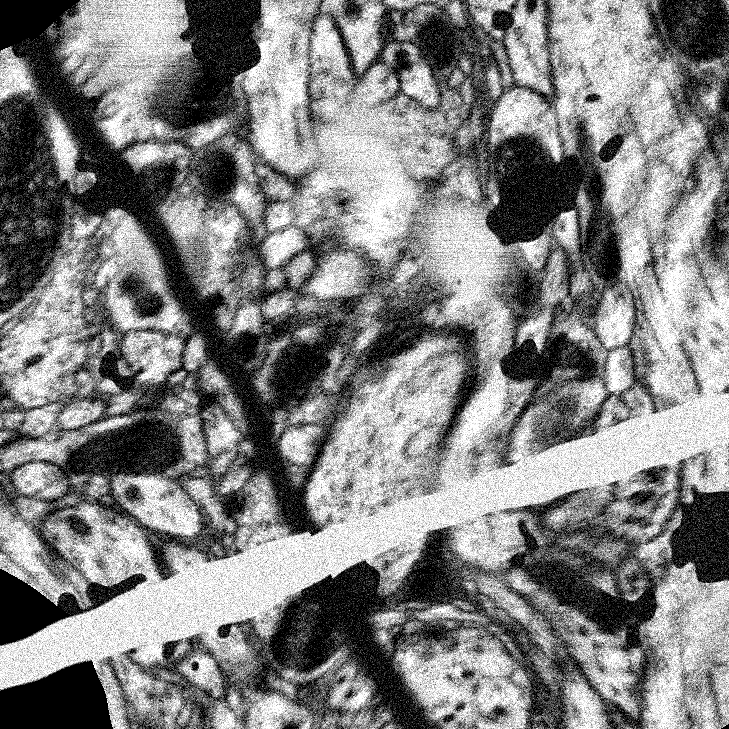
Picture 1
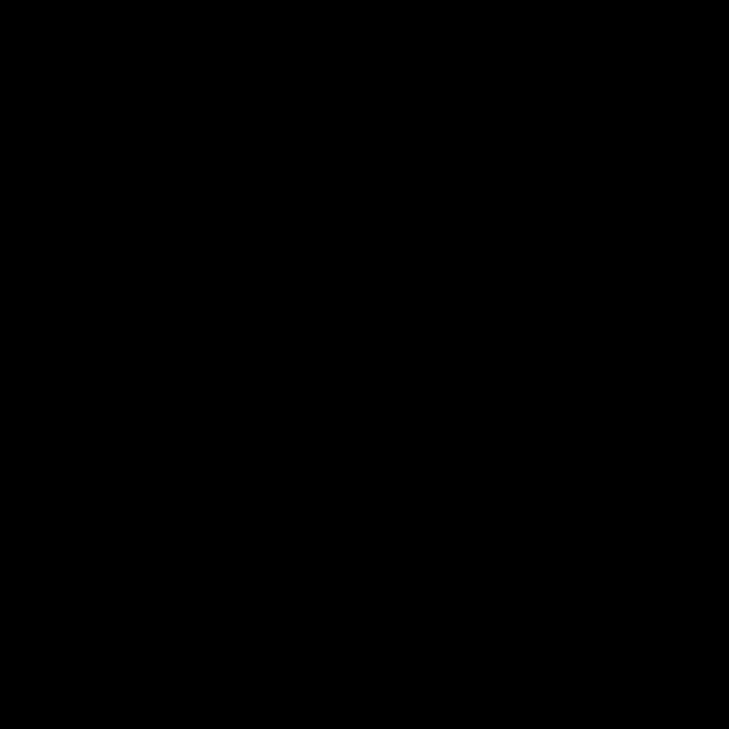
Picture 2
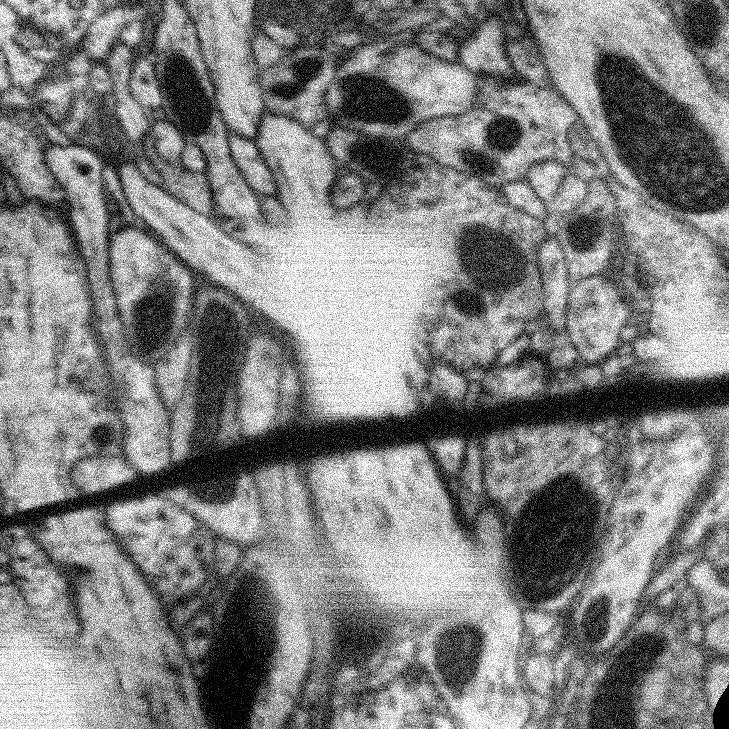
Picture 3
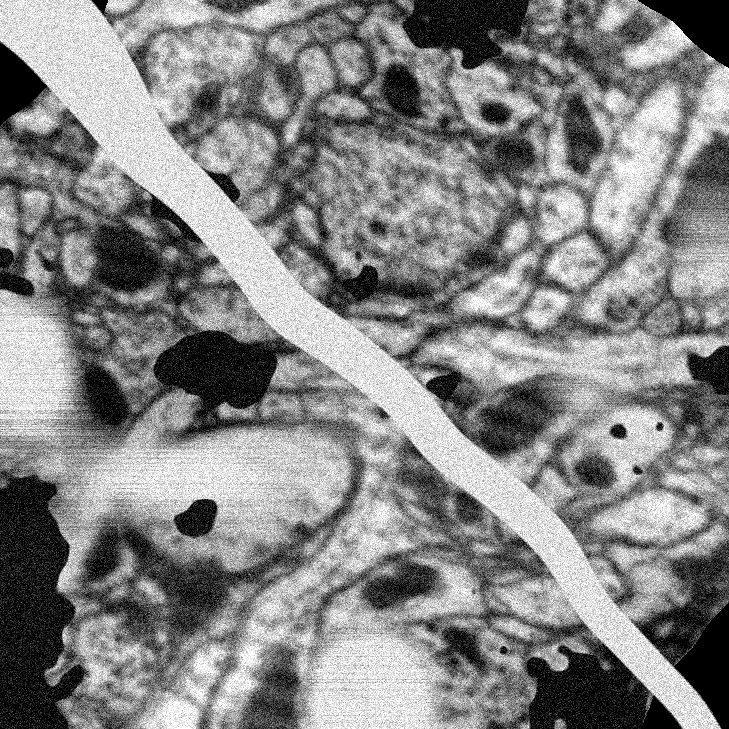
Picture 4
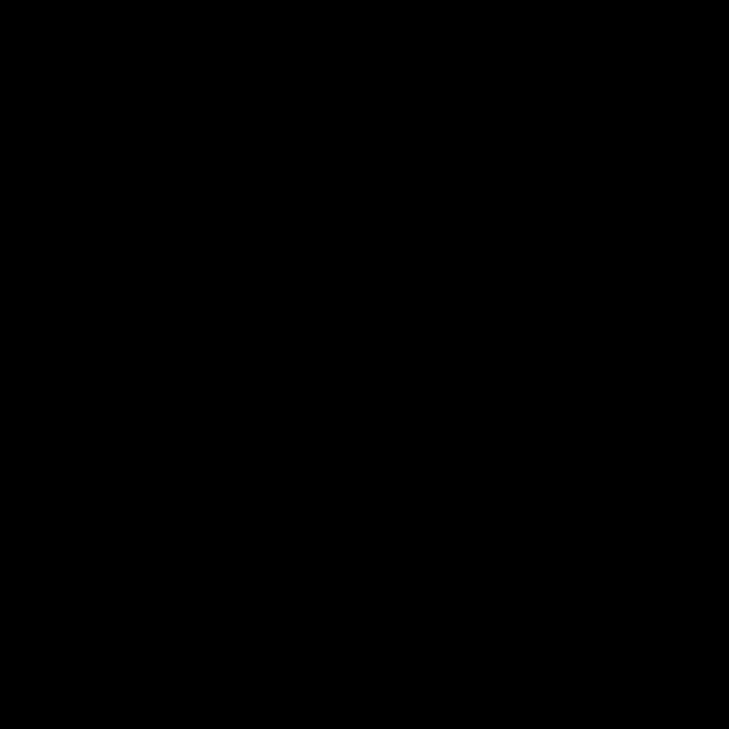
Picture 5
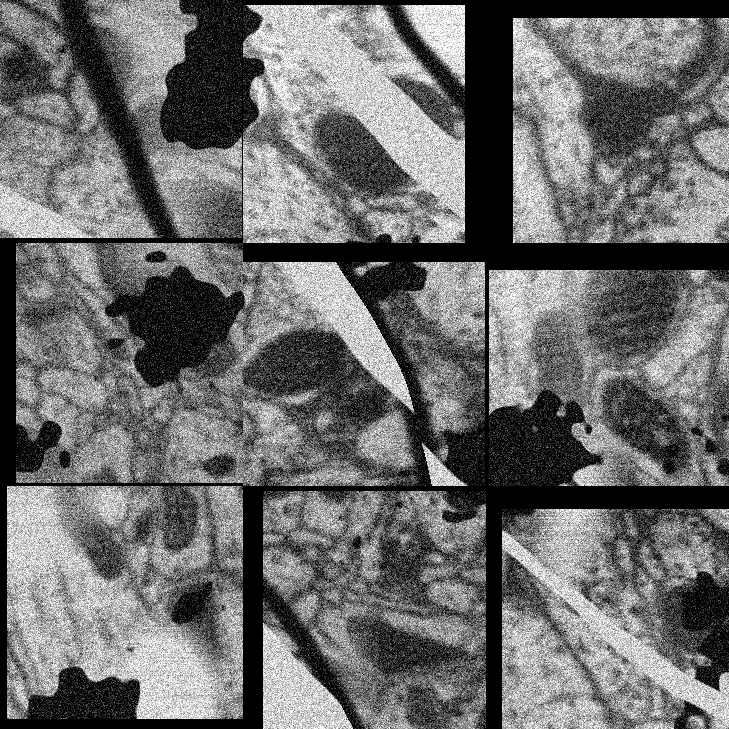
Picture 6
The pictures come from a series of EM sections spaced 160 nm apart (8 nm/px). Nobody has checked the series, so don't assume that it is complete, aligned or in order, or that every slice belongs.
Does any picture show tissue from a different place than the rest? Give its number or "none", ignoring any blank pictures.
none

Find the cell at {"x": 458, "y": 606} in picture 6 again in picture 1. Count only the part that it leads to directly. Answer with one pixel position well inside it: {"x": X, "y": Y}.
{"x": 78, "y": 414}

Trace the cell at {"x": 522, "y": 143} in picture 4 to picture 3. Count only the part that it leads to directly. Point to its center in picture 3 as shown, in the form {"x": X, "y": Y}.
{"x": 377, "y": 159}

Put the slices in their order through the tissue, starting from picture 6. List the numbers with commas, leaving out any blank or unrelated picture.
6, 1, 3, 4

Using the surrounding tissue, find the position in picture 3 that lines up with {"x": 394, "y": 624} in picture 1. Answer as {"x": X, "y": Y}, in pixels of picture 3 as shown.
{"x": 415, "y": 634}

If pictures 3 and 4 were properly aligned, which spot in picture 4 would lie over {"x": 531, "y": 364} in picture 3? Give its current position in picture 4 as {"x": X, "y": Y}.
{"x": 290, "y": 240}

